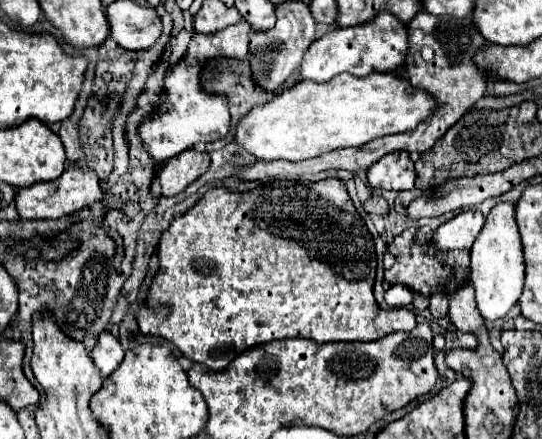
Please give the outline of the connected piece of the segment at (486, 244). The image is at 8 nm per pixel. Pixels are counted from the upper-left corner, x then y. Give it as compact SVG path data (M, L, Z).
M500 201L488 213L482 231L472 245L470 281L476 289L478 311L486 321L502 319L518 303L524 285L524 255L514 215L514 203Z

